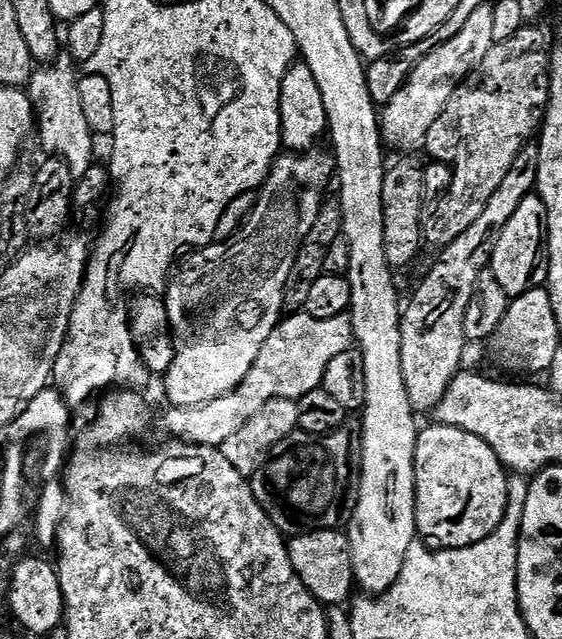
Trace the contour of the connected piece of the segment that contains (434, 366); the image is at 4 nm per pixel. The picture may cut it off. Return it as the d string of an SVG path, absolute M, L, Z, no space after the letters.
M528 142L513 158L513 166L509 166L509 174L497 186L497 194L489 198L485 210L449 246L438 253L435 265L427 272L427 277L415 288L411 301L406 301L401 312L401 374L405 374L405 390L409 390L409 402L416 413L430 413L441 402L445 390L453 382L453 378L461 370L459 364L463 360L463 347L469 344L465 334L465 310L469 310L469 298L473 298L473 286L477 286L477 278L481 278L481 270L491 263L491 255L497 246L497 238L501 238L501 230L505 230L505 222L513 218L517 206L525 202L525 198L535 192L537 182L538 143Z

